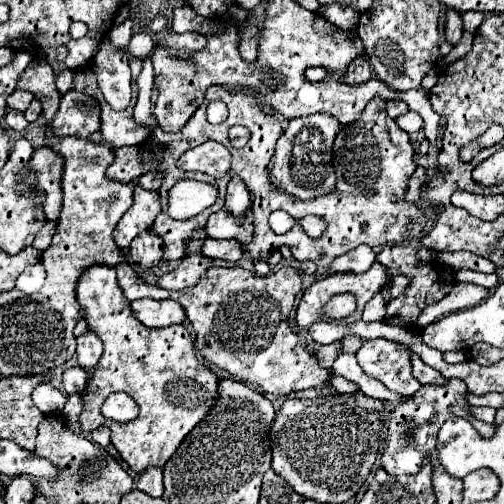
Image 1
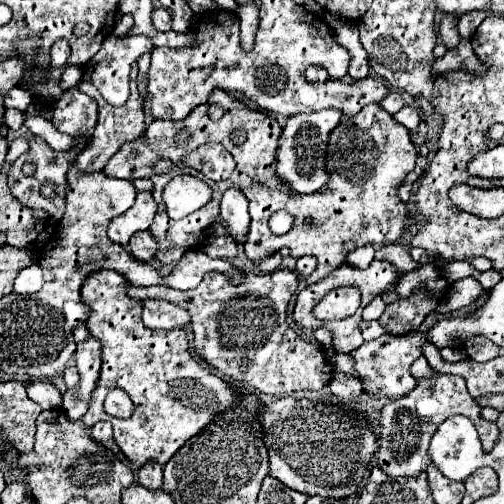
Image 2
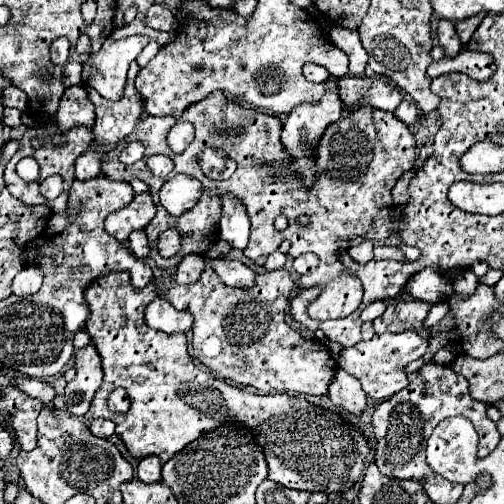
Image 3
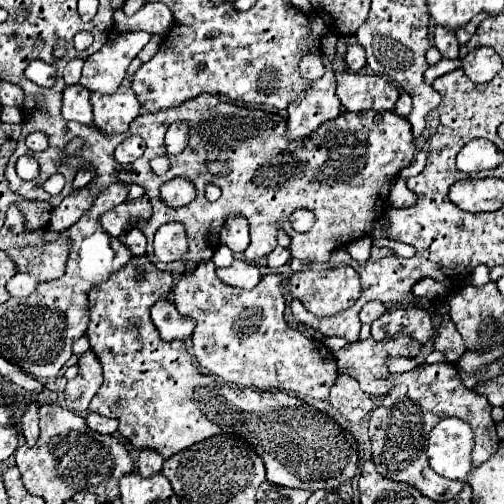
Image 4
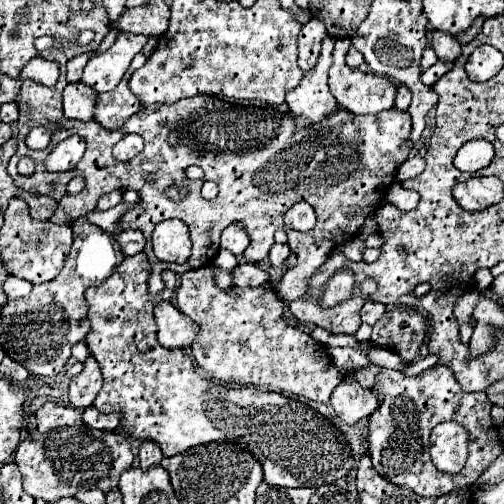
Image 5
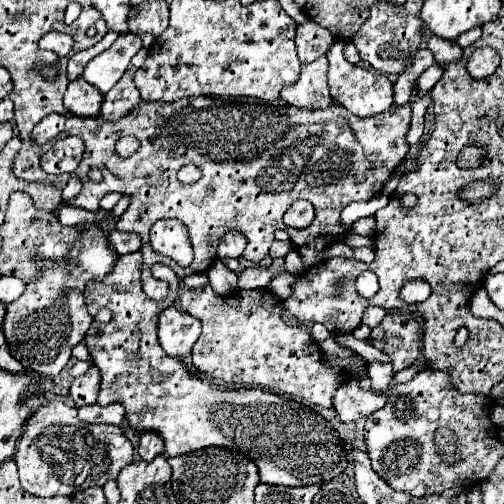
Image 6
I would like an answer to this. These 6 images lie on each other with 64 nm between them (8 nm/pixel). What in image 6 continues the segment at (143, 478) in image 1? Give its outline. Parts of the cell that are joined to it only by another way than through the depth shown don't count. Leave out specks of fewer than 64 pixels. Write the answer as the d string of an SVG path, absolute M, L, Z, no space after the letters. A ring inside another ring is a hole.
M144 432L144 434L140 434L140 446L138 446L140 458L152 460L162 450L164 450L164 440L162 440L160 434L156 434L156 432Z

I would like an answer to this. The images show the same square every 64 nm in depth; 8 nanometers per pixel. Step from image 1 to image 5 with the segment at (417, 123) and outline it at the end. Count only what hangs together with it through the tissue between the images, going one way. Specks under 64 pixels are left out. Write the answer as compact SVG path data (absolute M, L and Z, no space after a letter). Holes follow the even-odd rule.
M400 84L398 92L396 92L396 104L394 104L394 108L406 110L408 106L410 106L410 90L404 84Z

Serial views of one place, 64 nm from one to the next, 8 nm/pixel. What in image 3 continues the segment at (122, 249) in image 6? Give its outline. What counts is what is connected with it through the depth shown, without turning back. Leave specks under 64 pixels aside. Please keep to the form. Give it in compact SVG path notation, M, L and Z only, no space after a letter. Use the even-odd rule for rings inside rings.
M136 230L136 232L132 232L130 238L128 238L128 246L130 246L130 250L134 252L134 256L138 256L138 258L148 258L150 246L148 246L146 232L144 232L144 230Z

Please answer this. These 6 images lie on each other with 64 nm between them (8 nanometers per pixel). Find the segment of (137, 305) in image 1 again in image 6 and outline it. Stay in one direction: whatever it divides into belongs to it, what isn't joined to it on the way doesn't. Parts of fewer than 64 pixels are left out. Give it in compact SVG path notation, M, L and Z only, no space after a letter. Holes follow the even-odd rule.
M166 308L160 314L160 322L158 322L160 346L168 356L184 360L186 356L190 356L192 346L200 338L200 326L202 326L200 320L196 320L188 312Z

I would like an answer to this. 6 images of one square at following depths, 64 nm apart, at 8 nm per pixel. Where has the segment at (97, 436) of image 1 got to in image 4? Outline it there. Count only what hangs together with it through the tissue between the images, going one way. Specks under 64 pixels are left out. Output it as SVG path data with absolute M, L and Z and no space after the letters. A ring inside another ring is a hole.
M88 412L86 424L88 424L88 428L92 428L100 434L114 434L118 430L118 420L116 418L106 418L106 416L100 416L96 412Z

